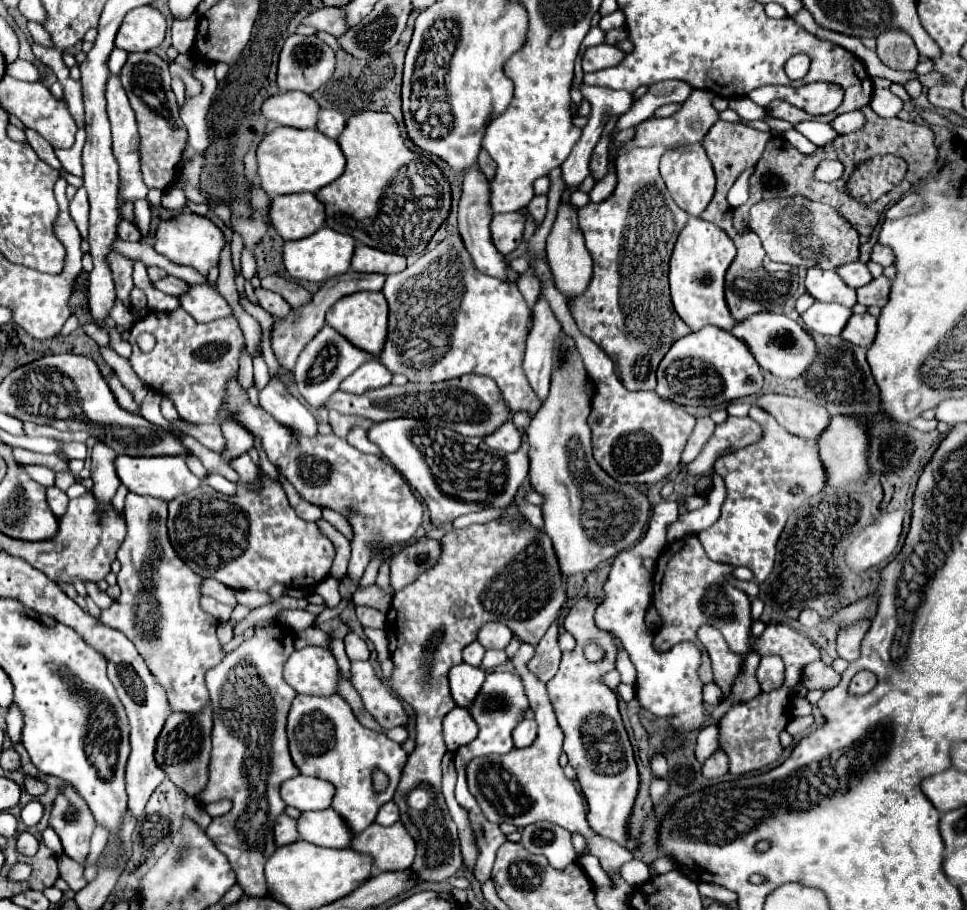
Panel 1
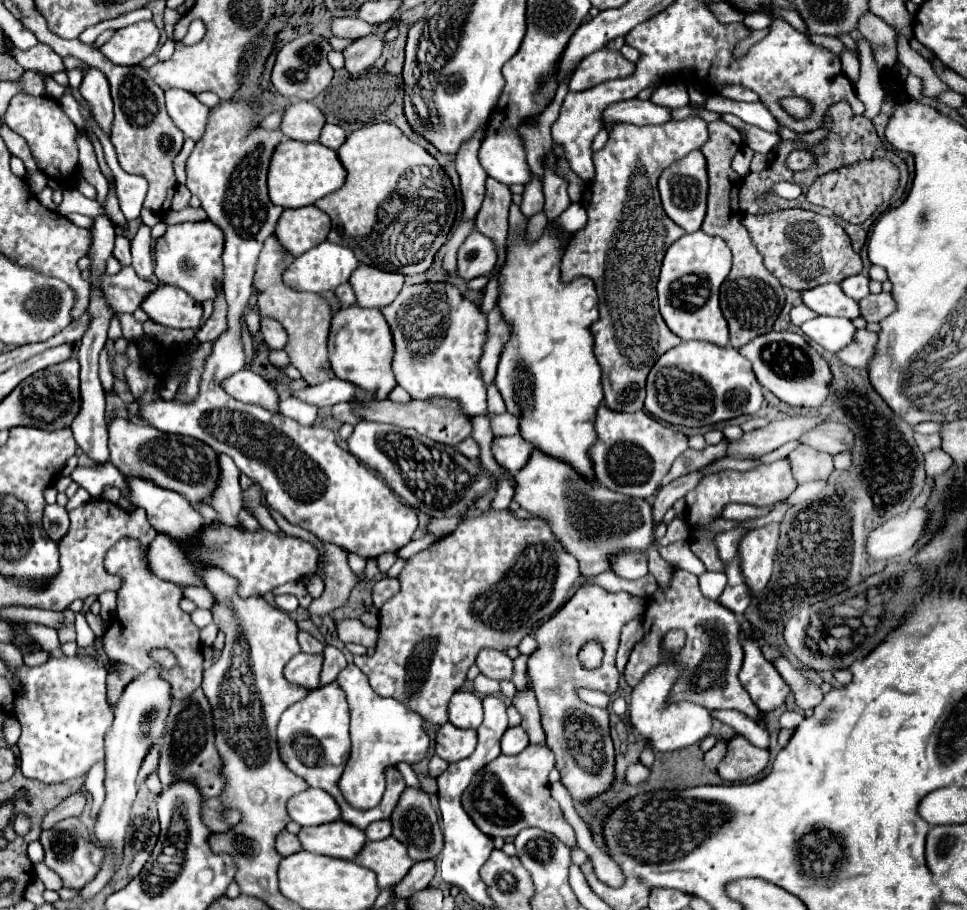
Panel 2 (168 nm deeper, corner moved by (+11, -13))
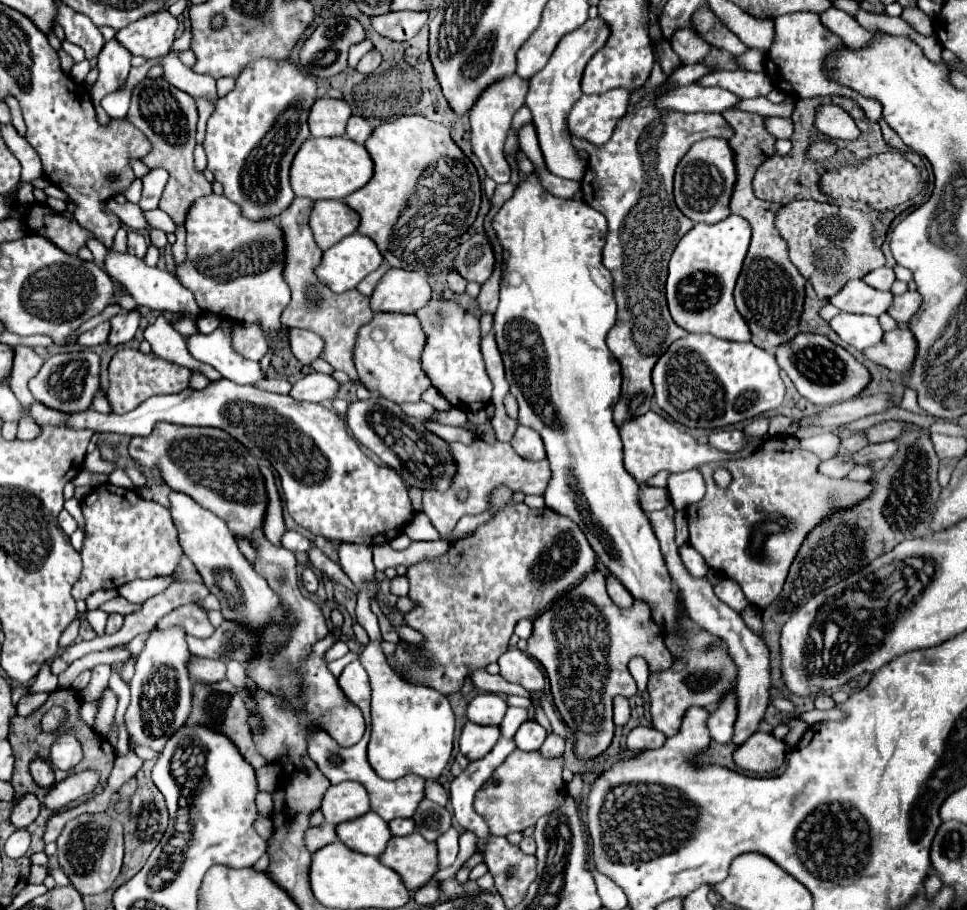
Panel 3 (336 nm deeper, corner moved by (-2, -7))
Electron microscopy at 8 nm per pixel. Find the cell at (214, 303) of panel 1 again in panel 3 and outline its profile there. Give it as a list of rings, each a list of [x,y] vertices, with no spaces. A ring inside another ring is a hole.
[[[109,248],[103,268],[115,282],[119,282],[125,288],[125,292],[129,292],[135,298],[139,306],[149,306],[151,310],[163,310],[163,312],[183,312],[189,316],[199,316],[201,312],[193,294],[173,274],[169,274],[167,270],[149,268],[141,258],[129,252],[115,252]]]

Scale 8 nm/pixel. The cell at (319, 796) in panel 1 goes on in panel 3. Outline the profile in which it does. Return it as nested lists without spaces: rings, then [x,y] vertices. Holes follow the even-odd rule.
[[[341,782],[337,786],[329,786],[321,804],[325,822],[341,824],[347,820],[355,820],[367,814],[369,808],[369,794],[363,784],[359,782]]]

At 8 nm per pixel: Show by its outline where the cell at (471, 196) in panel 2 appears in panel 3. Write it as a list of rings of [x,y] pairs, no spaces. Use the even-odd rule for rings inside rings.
[[[511,74],[505,76],[497,82],[493,82],[491,86],[487,86],[481,96],[477,98],[477,102],[473,104],[473,108],[469,110],[469,120],[471,120],[471,146],[475,156],[481,160],[487,176],[491,176],[497,184],[505,184],[509,182],[511,176],[511,168],[503,156],[503,144],[507,138],[507,130],[511,128],[511,120],[513,114],[525,104],[525,94],[529,90],[529,80]]]

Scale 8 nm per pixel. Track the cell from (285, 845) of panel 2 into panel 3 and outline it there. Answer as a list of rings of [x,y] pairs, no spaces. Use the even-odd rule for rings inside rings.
[[[323,824],[323,826],[317,826],[317,828],[309,828],[307,834],[305,834],[305,844],[311,852],[317,852],[319,848],[331,844],[337,840],[337,832],[335,832],[335,826],[333,824]]]

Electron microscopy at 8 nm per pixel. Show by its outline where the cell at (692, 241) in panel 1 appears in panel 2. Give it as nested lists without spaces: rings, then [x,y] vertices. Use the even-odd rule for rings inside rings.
[[[702,230],[684,234],[666,250],[662,270],[660,270],[660,280],[658,280],[658,302],[660,302],[660,314],[664,322],[676,336],[680,336],[682,340],[706,340],[718,346],[728,344],[728,326],[720,312],[718,292],[720,292],[720,284],[730,272],[730,264],[732,264],[732,254],[730,248],[724,244],[724,240],[718,240],[718,236],[708,236]]]

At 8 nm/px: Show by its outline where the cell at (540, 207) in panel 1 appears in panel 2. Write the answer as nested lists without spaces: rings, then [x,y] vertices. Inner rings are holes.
[[[536,176],[532,178],[532,184],[524,186],[524,194],[522,196],[524,196],[524,200],[522,200],[520,210],[522,210],[522,214],[526,218],[530,218],[530,216],[534,216],[534,214],[538,214],[542,210],[544,194],[542,194],[542,184],[538,182]]]

